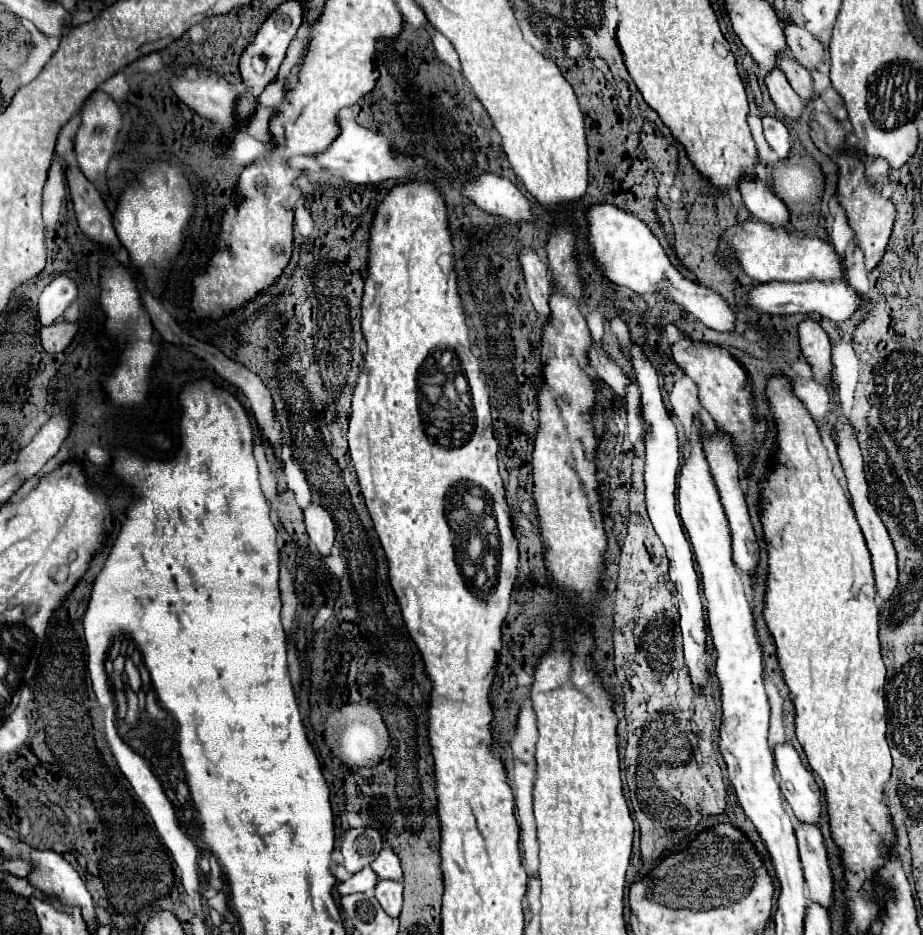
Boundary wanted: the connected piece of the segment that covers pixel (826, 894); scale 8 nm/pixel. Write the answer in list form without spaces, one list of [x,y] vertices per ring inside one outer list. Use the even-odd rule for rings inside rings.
[[[796,822],[796,840],[800,850],[800,860],[804,868],[804,878],[810,890],[810,900],[830,908],[832,904],[832,874],[826,860],[826,848],[820,830],[814,824]]]

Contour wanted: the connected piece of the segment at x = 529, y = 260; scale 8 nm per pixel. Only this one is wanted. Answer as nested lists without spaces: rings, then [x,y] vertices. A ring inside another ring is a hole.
[[[520,248],[520,264],[524,270],[524,280],[528,286],[530,300],[536,308],[536,312],[548,316],[548,298],[550,298],[550,278],[548,278],[548,268],[540,260],[534,248]]]

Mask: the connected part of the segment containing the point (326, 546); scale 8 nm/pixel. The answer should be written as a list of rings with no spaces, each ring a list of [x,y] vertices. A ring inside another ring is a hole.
[[[310,502],[304,508],[304,524],[310,536],[310,542],[314,544],[318,554],[328,556],[334,544],[334,522],[326,512],[326,508],[322,508],[318,502]]]

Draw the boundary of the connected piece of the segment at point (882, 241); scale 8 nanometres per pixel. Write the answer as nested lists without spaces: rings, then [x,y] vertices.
[[[838,154],[836,158],[838,166],[840,166],[840,176],[838,176],[838,186],[836,186],[836,196],[838,196],[838,204],[844,208],[846,218],[848,218],[848,226],[852,228],[854,236],[856,236],[856,244],[858,248],[864,252],[864,266],[866,270],[872,270],[888,244],[890,238],[890,230],[896,218],[896,208],[890,200],[884,200],[878,192],[874,192],[864,178],[864,164],[858,156],[850,156],[844,158],[842,154]]]

